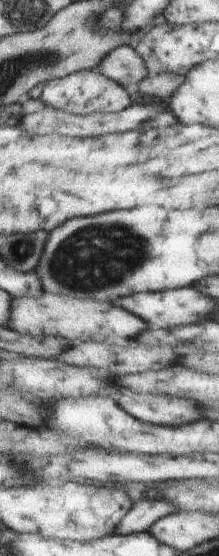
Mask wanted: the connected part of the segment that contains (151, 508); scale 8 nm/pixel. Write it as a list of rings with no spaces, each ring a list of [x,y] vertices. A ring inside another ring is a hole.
[[[152,496],[137,498],[132,509],[119,524],[116,534],[148,532],[159,519],[169,516],[174,511],[178,511],[178,509],[175,509],[175,505],[164,498]]]

